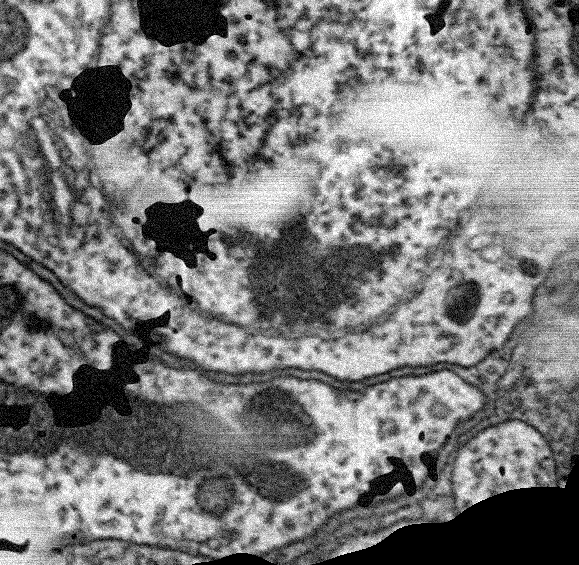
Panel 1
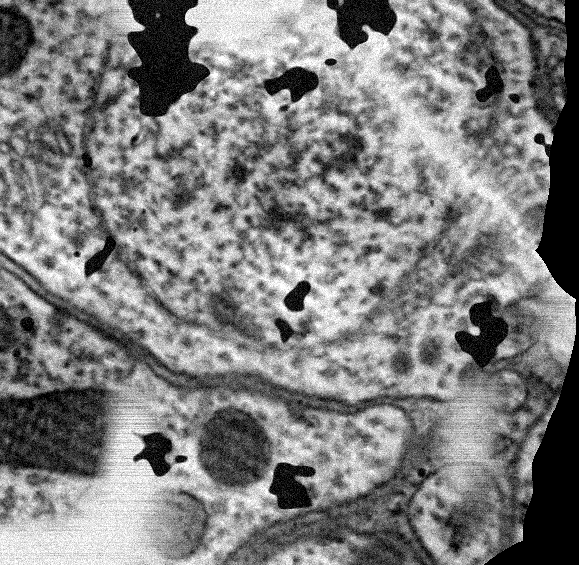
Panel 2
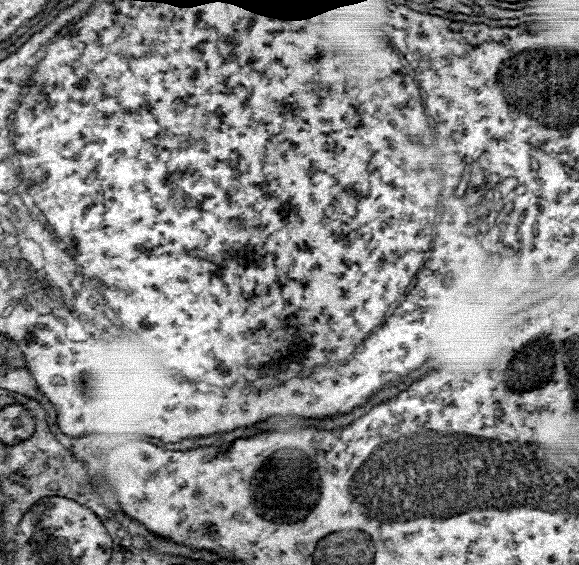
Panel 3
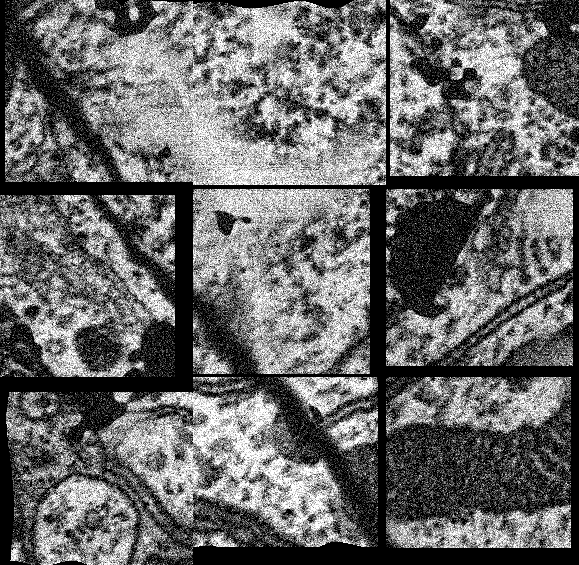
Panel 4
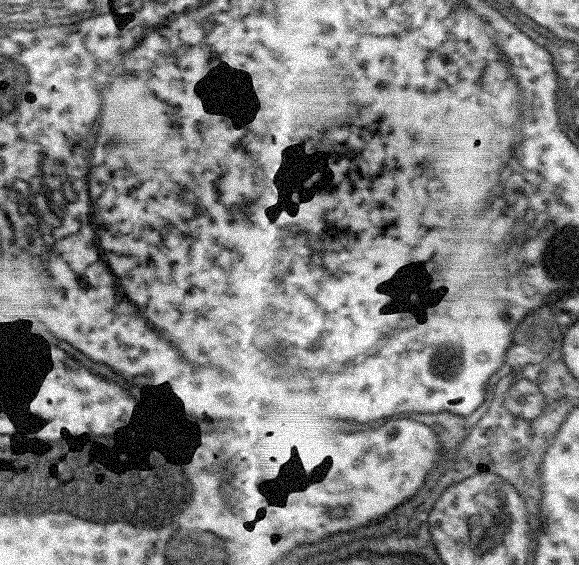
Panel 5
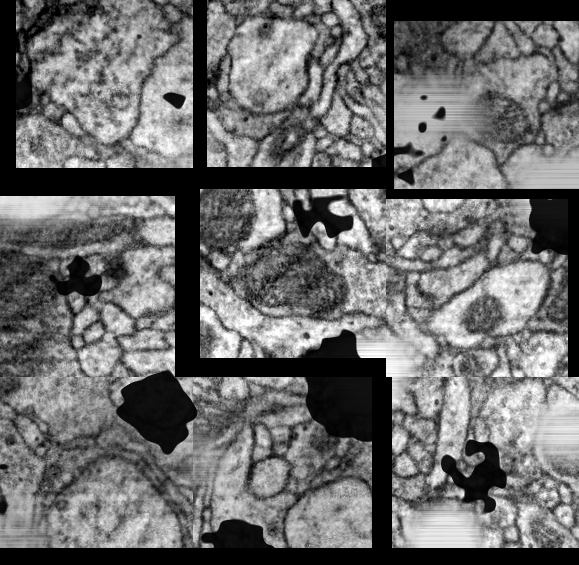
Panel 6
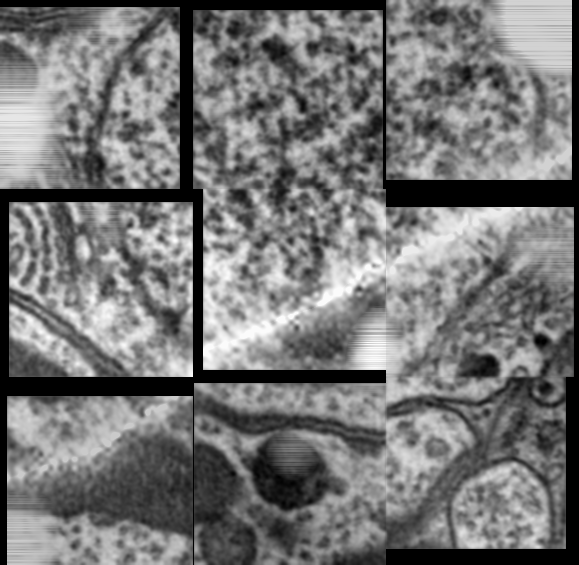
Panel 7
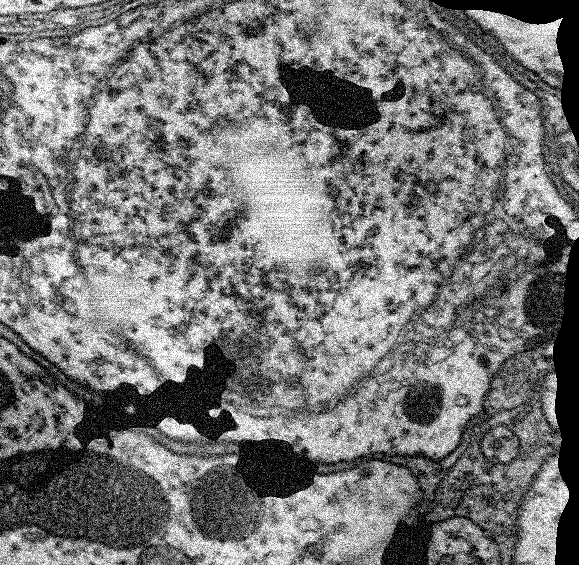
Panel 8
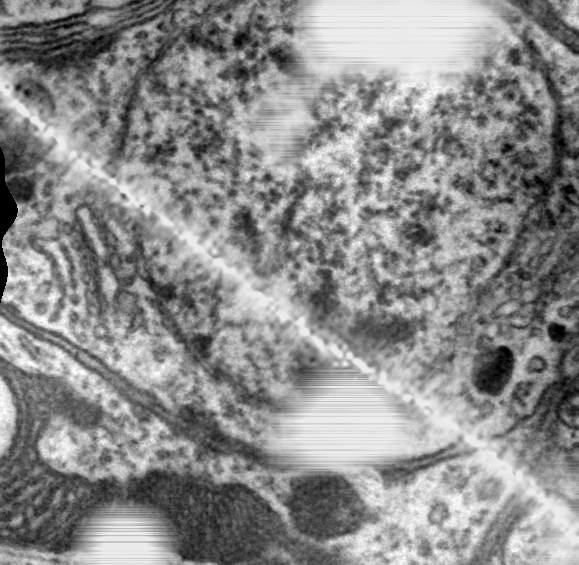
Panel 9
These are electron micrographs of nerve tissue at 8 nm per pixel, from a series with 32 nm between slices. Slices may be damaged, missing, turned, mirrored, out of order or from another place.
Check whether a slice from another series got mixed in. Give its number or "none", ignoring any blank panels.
6

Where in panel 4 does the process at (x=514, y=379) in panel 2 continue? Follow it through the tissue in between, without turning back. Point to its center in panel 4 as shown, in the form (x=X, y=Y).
(x=39, y=402)

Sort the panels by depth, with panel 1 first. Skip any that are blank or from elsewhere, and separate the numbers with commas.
1, 9, 7, 4, 8, 5, 3, 2

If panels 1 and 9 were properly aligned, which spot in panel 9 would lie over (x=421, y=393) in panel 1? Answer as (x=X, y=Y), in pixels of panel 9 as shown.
(x=472, y=473)

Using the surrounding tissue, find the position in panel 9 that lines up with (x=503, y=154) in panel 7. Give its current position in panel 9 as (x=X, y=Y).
(x=521, y=162)

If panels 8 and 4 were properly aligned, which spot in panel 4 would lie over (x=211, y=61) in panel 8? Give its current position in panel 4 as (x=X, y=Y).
(x=314, y=41)

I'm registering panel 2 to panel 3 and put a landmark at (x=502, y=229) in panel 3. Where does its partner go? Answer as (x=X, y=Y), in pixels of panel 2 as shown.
(x=23, y=187)

